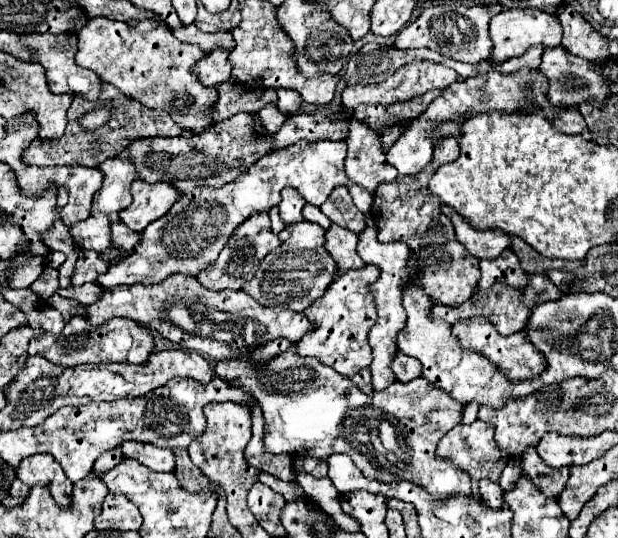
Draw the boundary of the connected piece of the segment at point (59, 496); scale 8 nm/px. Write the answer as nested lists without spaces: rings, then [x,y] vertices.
[[[37,453],[35,457],[23,459],[17,469],[17,479],[23,481],[27,487],[35,485],[47,487],[51,497],[55,497],[55,503],[61,509],[71,507],[73,483],[67,481],[67,475],[63,473],[61,465],[51,455]]]

